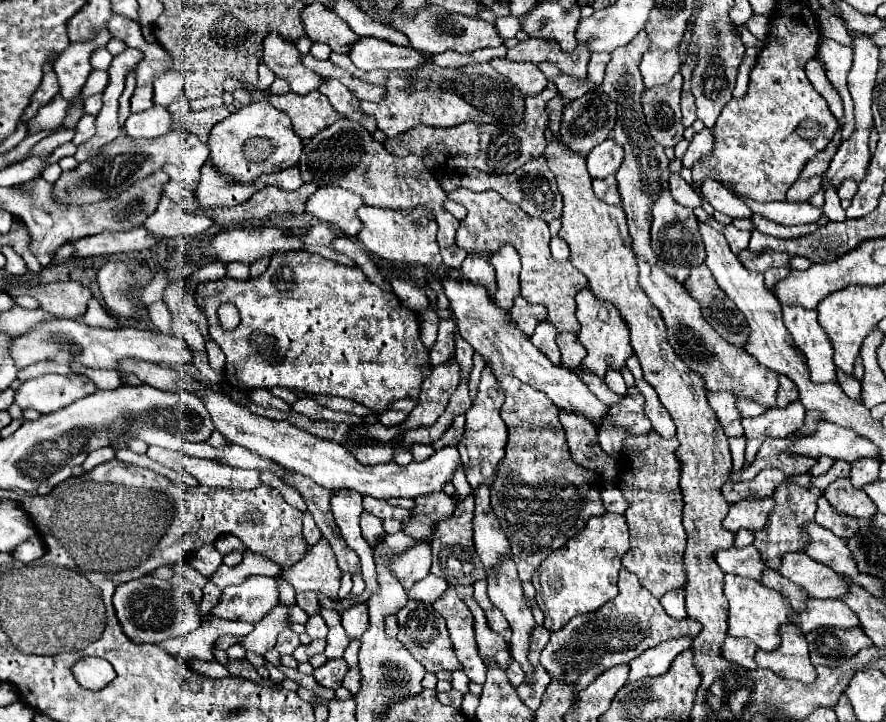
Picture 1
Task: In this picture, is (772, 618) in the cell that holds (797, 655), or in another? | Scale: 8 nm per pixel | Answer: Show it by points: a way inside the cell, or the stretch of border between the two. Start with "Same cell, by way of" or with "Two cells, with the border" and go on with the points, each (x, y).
Two cells, with the border (758, 649), (768, 652), (775, 651), (780, 643), (778, 634), (780, 626), (790, 622)

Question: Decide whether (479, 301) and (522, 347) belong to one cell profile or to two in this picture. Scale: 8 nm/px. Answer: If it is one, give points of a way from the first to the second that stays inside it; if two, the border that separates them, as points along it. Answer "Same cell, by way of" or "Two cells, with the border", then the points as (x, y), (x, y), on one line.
Same cell, by way of (500, 328)

